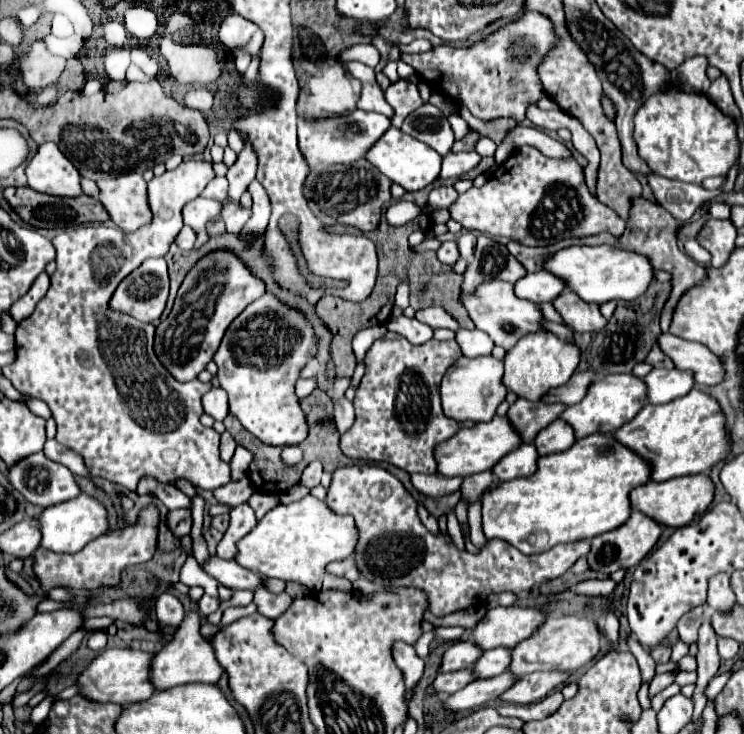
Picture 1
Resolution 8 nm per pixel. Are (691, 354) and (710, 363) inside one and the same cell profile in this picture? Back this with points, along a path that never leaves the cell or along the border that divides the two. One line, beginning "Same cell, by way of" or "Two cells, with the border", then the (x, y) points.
Same cell, by way of (704, 360)

